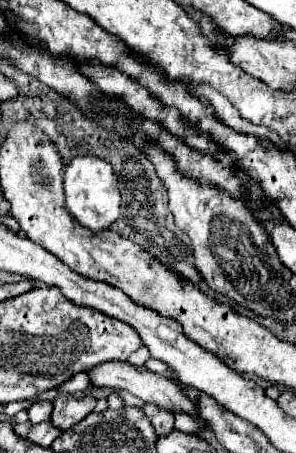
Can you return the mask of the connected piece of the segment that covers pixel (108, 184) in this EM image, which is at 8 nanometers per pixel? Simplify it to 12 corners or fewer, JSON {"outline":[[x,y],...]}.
{"outline":[[91,154],[65,168],[69,214],[89,230],[119,218],[109,162]]}

